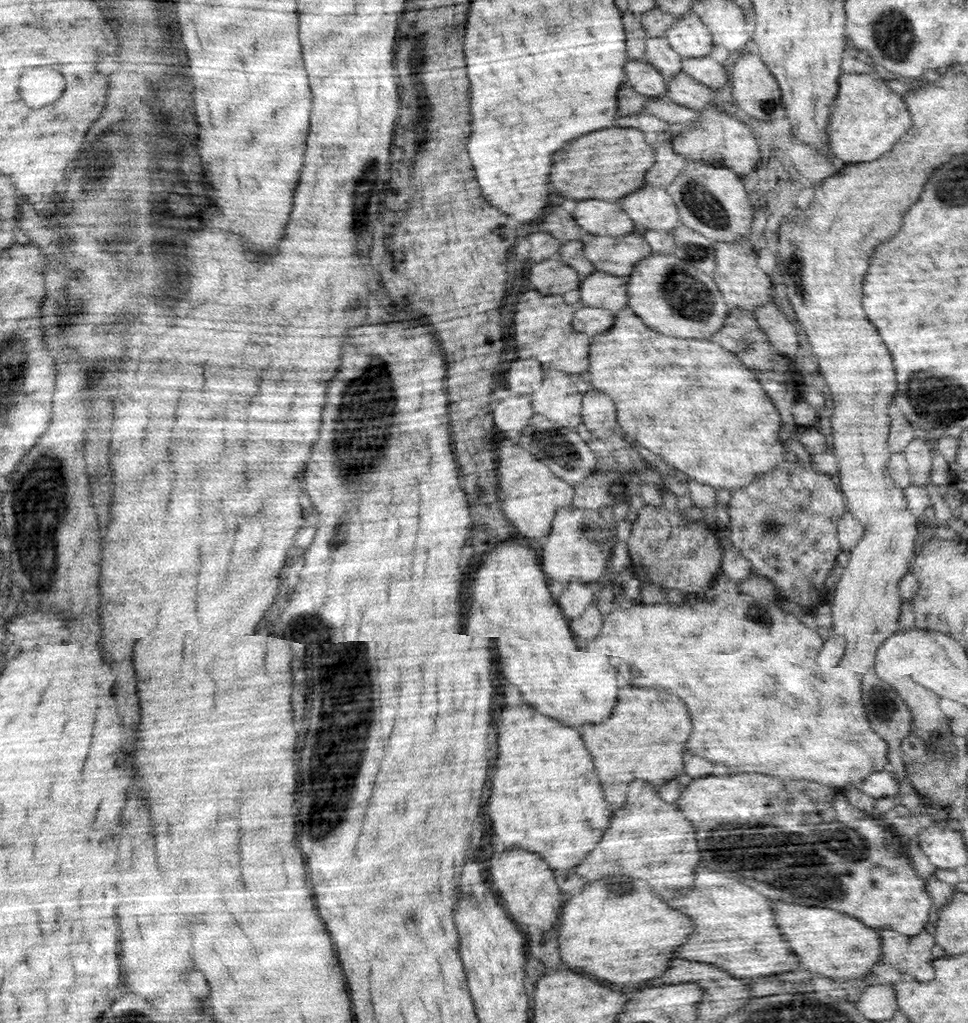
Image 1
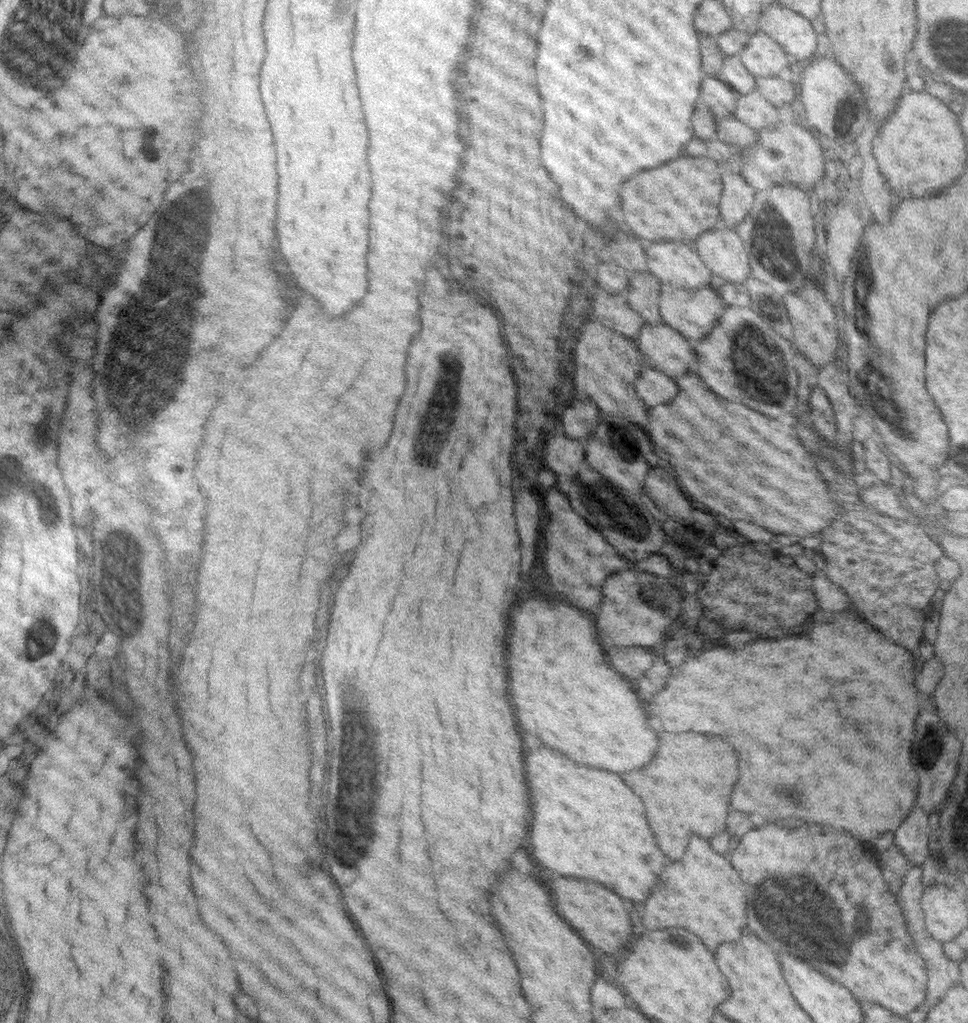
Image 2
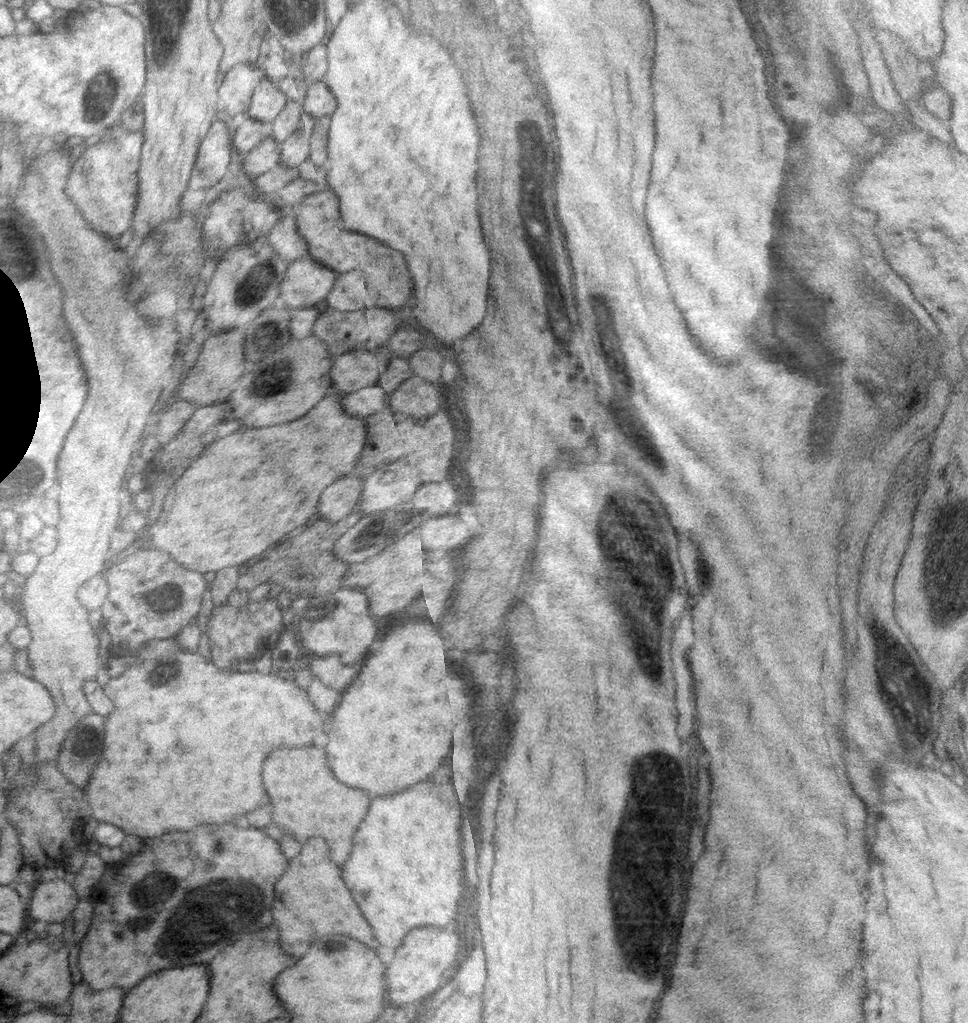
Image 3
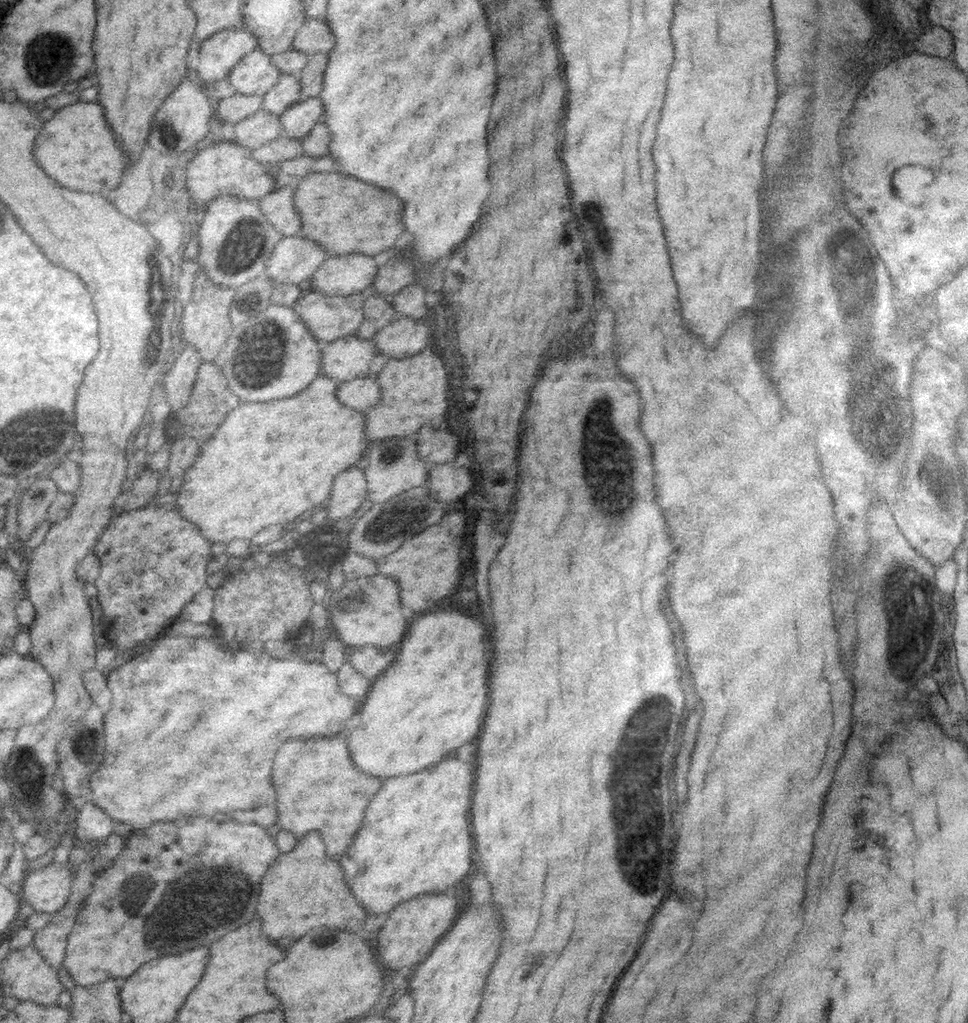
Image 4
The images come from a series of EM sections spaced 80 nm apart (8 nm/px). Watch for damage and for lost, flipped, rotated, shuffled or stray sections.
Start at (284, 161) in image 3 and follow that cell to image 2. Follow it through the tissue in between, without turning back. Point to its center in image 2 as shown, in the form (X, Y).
(722, 99)

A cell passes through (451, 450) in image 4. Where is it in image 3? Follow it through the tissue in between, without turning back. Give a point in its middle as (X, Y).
(433, 499)

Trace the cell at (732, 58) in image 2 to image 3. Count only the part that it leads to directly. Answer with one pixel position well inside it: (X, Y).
(286, 120)

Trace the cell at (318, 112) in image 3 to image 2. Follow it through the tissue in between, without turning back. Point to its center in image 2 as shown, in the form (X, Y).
(711, 17)

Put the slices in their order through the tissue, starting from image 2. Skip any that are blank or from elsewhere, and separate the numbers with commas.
2, 4, 1, 3

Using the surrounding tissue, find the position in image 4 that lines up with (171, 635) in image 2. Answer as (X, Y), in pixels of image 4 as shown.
(856, 678)

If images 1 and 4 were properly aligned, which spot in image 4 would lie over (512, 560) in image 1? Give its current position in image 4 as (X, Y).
(441, 632)

